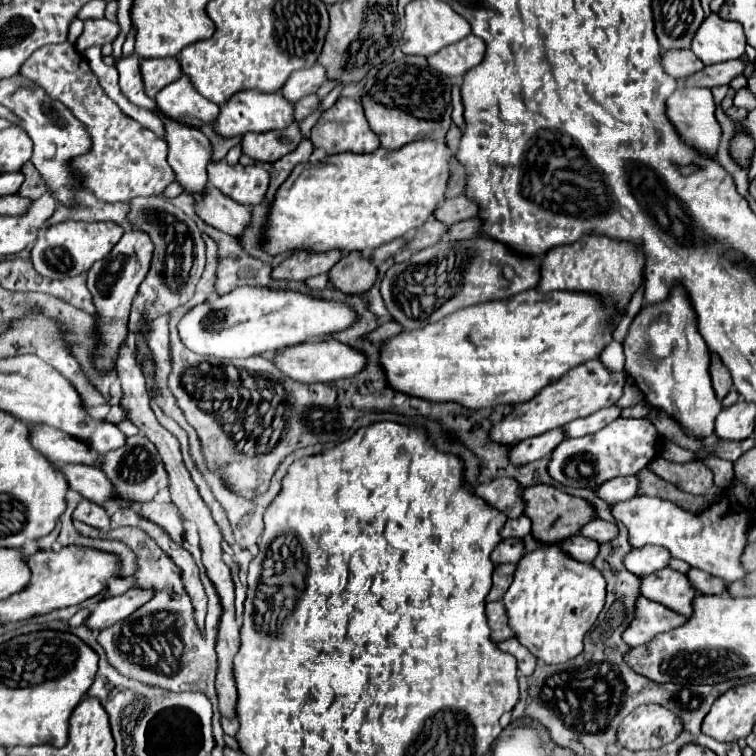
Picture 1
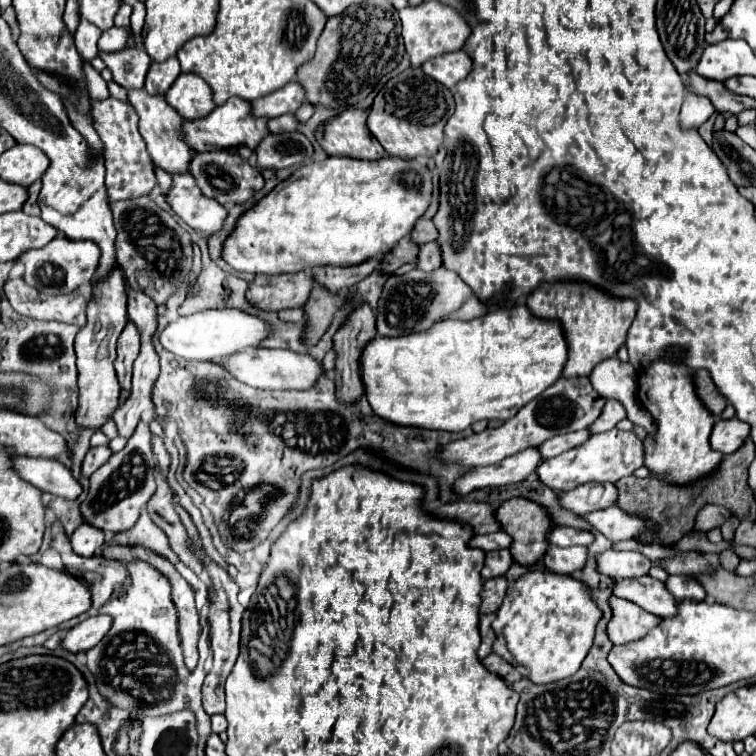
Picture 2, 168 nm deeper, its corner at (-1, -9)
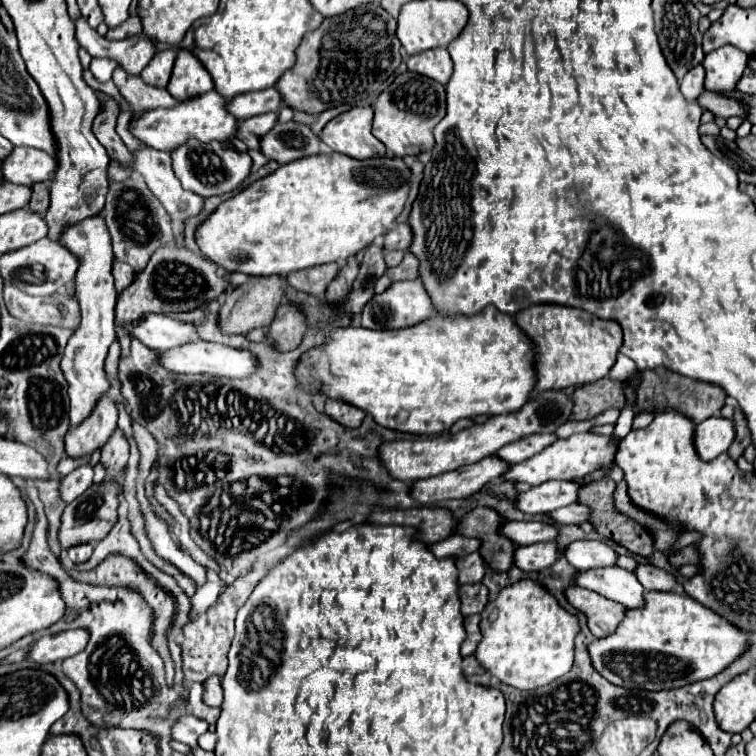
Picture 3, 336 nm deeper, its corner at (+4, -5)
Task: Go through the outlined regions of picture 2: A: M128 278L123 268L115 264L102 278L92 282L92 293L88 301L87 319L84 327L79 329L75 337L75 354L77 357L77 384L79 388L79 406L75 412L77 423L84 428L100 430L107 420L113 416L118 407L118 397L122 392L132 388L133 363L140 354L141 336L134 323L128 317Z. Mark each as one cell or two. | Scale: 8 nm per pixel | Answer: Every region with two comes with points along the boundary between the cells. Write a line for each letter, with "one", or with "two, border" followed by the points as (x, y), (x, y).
A: two, border (128, 319), (117, 339), (116, 356), (113, 360), (115, 375), (123, 391)

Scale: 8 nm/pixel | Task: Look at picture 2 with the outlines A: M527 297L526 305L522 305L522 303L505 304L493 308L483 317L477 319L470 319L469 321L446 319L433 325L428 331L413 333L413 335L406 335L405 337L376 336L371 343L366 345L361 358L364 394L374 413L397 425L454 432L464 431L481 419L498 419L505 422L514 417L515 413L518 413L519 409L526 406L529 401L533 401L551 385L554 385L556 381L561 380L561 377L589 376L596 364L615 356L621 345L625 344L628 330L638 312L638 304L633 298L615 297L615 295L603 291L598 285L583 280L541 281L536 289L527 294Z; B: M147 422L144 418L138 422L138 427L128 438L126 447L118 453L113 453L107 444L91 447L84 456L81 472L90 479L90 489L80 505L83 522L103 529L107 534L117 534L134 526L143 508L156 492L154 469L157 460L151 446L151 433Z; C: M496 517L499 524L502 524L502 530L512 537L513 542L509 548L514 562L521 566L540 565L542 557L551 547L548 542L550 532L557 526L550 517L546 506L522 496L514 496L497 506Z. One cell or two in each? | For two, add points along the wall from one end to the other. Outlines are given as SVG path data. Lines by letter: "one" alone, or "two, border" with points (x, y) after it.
A: two, border (526, 305), (533, 314), (542, 318), (554, 318), (561, 326), (568, 345), (563, 375)
B: two, border (113, 454), (100, 466), (89, 478)
C: one

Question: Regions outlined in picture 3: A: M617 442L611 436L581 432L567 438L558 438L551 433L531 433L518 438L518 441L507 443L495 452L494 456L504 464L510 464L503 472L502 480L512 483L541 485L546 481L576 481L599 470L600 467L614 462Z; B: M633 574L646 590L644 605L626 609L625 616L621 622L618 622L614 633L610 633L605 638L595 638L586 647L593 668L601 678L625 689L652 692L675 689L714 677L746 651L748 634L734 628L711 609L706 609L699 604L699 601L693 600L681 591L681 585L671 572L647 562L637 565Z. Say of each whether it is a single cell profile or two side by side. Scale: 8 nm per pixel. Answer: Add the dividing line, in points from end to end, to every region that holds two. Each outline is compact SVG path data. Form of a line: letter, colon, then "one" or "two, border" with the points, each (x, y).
A: two, border (557, 438), (525, 460), (520, 460), (510, 465)
B: two, border (680, 591), (649, 590), (646, 592)

